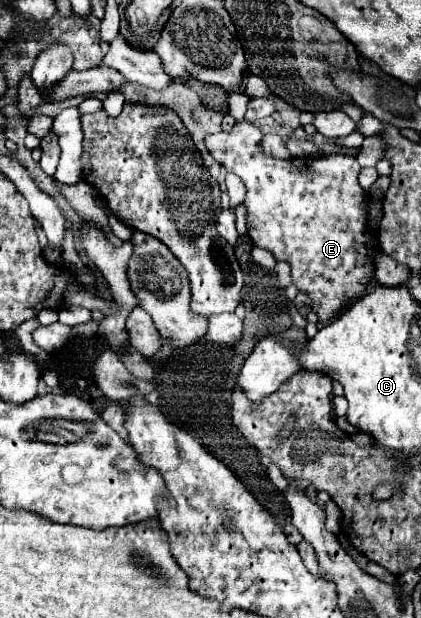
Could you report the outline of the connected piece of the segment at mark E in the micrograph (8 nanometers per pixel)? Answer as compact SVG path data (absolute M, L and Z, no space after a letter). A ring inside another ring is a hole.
M243 120L233 126L231 132L217 132L205 136L205 146L209 154L225 166L227 172L237 174L245 188L247 196L243 206L247 210L247 236L259 248L269 250L277 262L287 262L291 266L291 278L299 292L305 292L313 300L313 312L319 322L327 322L337 316L337 312L349 306L353 300L361 298L367 292L367 286L373 282L375 272L375 248L379 246L376 235L367 230L367 190L357 182L361 166L355 156L333 154L325 158L291 158L277 160L261 148L263 134L261 130Z

